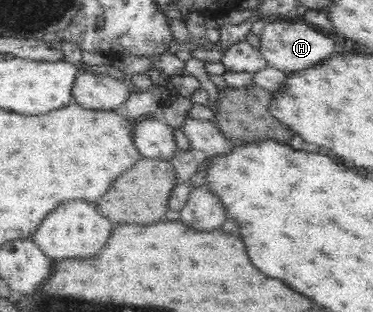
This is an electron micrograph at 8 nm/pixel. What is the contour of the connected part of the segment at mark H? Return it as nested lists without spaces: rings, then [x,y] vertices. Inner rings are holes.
[[[275,19],[266,21],[265,27],[260,33],[259,50],[271,67],[286,74],[305,72],[305,69],[319,67],[331,57],[335,57],[337,53],[339,54],[339,49],[335,45],[335,38],[328,32],[305,22],[280,23]]]

